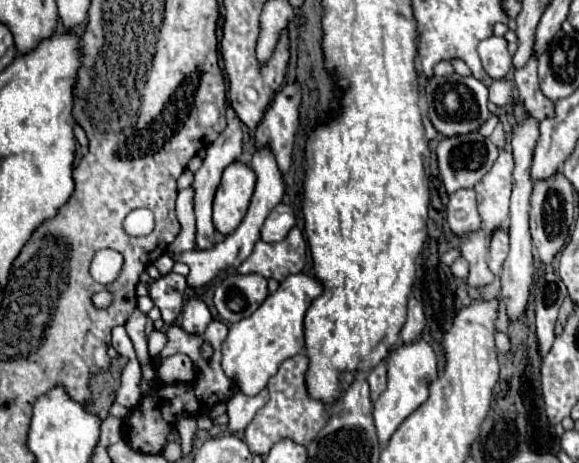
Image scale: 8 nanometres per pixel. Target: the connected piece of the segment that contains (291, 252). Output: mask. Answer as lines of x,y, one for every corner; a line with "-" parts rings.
298,227
292,229
292,245
258,241
252,255
238,267
238,273
260,273
266,279
282,281
292,273
300,273
306,261
306,241

